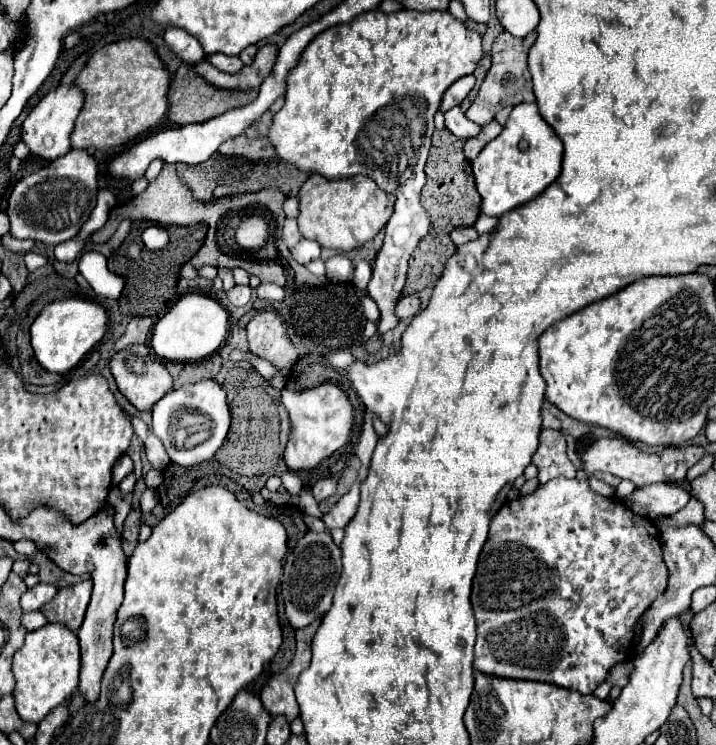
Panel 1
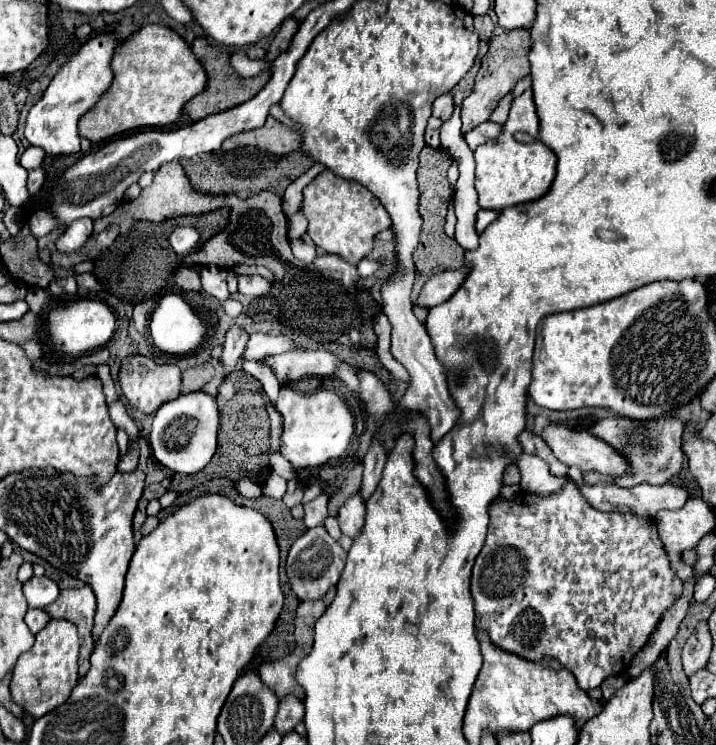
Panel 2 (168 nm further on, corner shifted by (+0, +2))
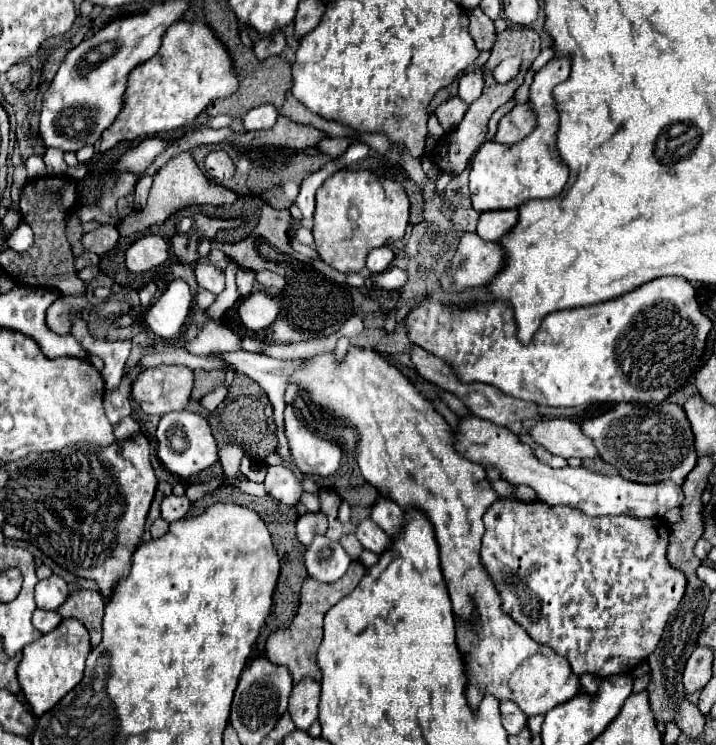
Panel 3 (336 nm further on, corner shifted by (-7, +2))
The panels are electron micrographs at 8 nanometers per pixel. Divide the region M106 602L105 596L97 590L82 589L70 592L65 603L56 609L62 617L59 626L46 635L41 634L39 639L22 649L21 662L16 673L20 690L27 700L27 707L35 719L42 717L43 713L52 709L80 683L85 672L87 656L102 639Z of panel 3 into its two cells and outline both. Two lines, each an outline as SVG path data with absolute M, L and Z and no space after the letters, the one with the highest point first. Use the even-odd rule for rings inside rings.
M75 590L70 592L65 603L56 610L62 618L81 621L89 632L92 648L95 648L102 639L102 621L106 602L105 596L100 591Z
M62 618L55 630L41 634L39 639L26 645L22 649L22 658L17 666L17 677L20 690L27 700L27 707L34 714L35 719L43 716L43 713L52 709L59 703L71 689L77 686L85 672L86 660L91 653L87 628L74 618Z

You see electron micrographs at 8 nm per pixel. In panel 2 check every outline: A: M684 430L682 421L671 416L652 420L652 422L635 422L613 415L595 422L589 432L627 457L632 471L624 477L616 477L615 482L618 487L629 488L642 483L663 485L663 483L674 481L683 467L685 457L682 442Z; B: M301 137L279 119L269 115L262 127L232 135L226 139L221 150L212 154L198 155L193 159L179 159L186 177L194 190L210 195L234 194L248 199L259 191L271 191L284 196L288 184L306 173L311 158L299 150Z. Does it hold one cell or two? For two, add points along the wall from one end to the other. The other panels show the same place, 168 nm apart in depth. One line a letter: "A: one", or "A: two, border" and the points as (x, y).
A: one
B: two, border (221, 150), (229, 151), (247, 145), (277, 155), (286, 155), (298, 150)

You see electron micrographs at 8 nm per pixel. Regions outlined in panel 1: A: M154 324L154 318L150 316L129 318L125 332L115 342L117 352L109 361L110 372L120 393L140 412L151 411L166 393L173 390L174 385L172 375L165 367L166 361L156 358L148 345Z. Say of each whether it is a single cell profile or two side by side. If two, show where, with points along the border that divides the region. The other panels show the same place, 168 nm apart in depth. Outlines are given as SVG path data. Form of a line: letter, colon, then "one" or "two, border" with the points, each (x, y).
A: two, border (147, 344), (134, 343), (117, 350)

